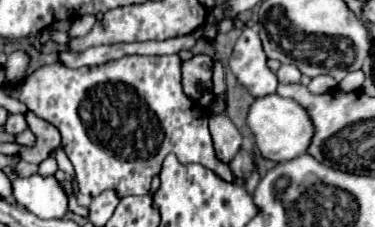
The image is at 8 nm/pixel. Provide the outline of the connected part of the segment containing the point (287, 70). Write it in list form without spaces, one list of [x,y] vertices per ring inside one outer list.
[[[282,65],[276,75],[280,83],[300,83],[300,77],[302,77],[302,73],[294,65]]]

